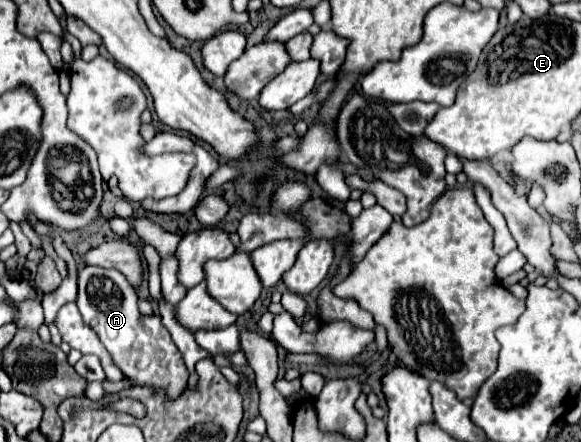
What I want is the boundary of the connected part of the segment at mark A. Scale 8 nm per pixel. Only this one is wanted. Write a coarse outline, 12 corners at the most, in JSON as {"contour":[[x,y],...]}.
{"contour":[[85,265],[77,307],[133,385],[187,389],[161,317],[117,269]]}

